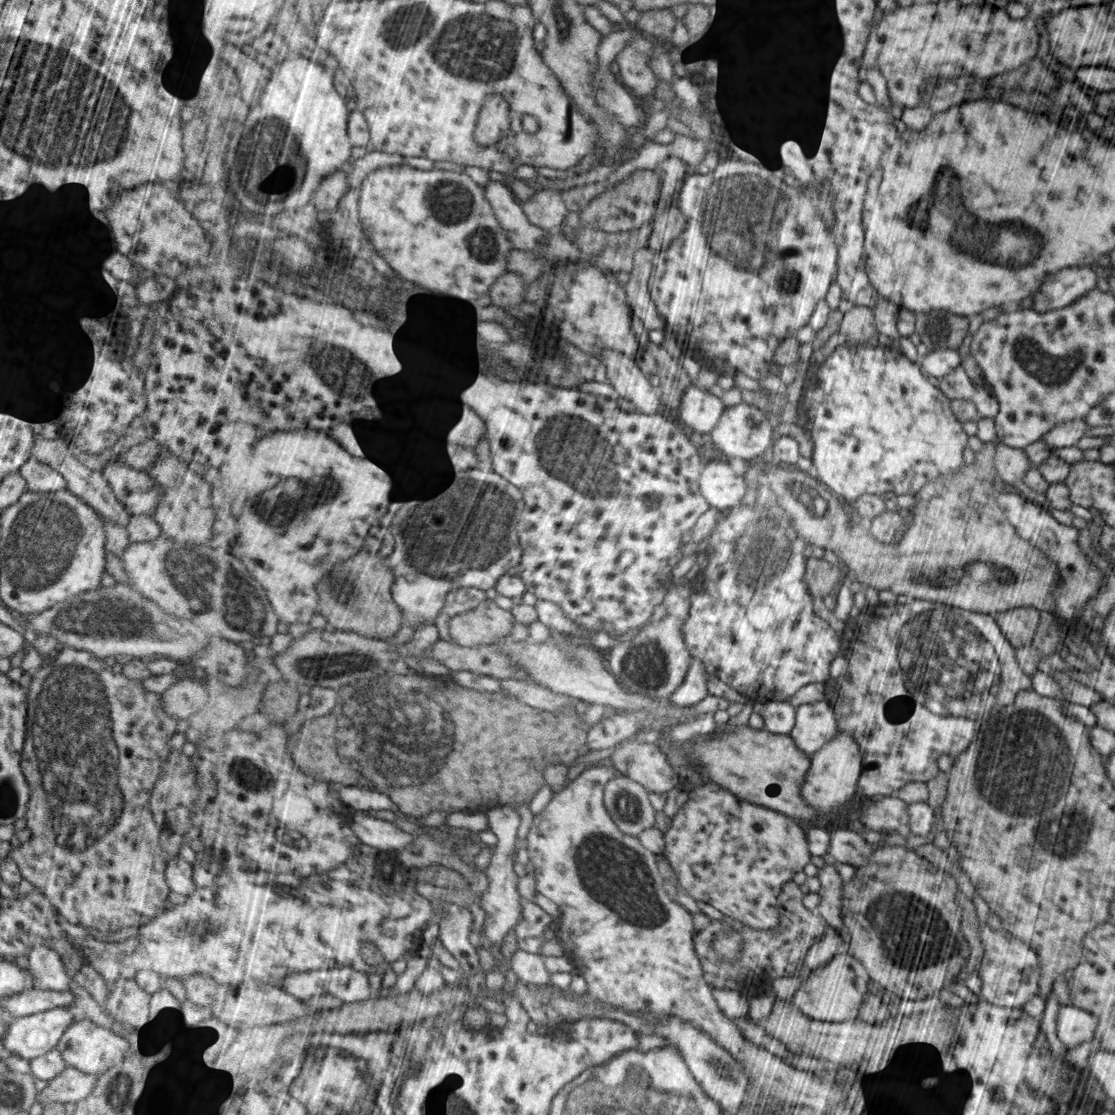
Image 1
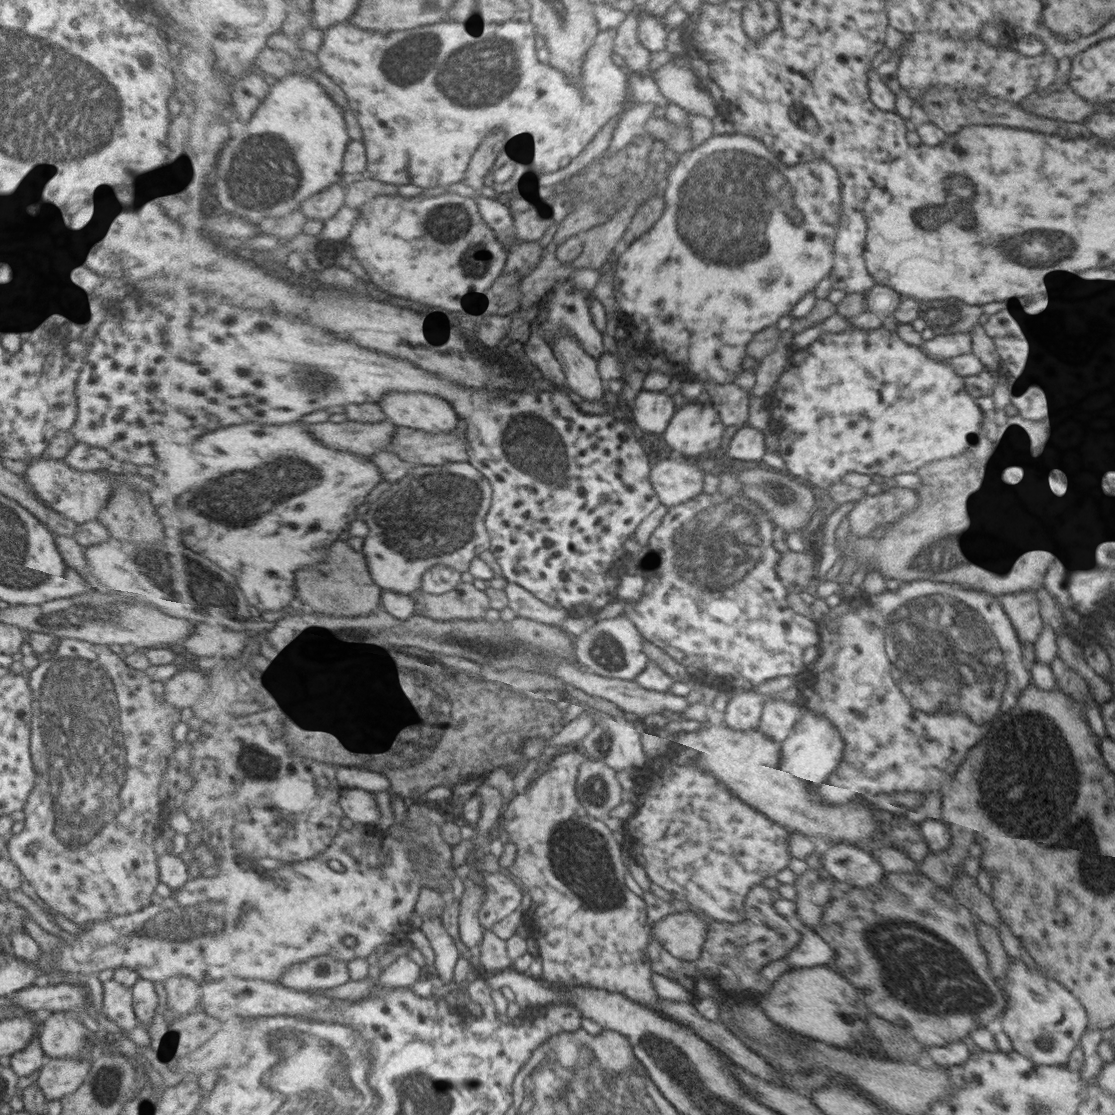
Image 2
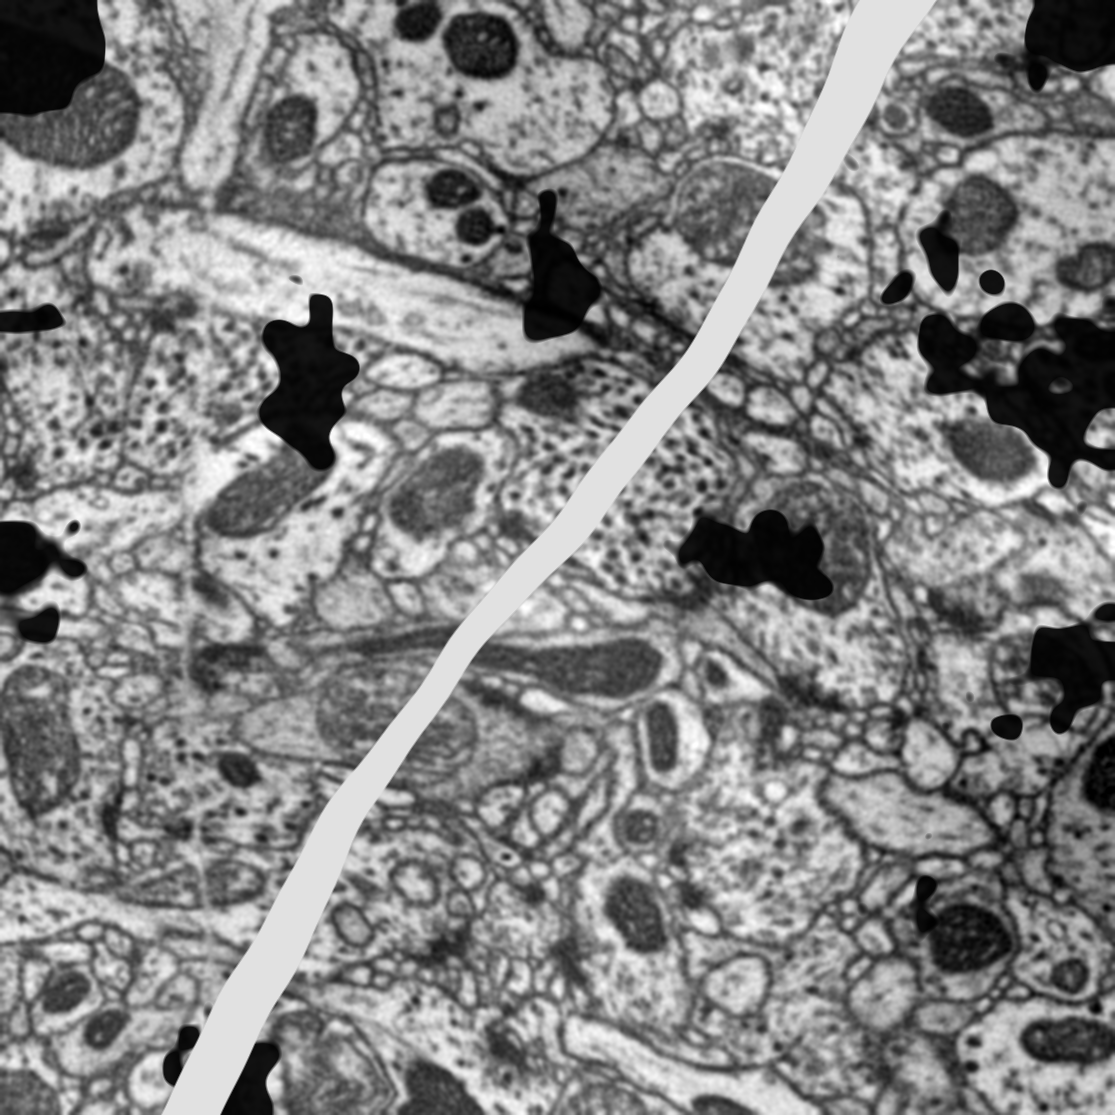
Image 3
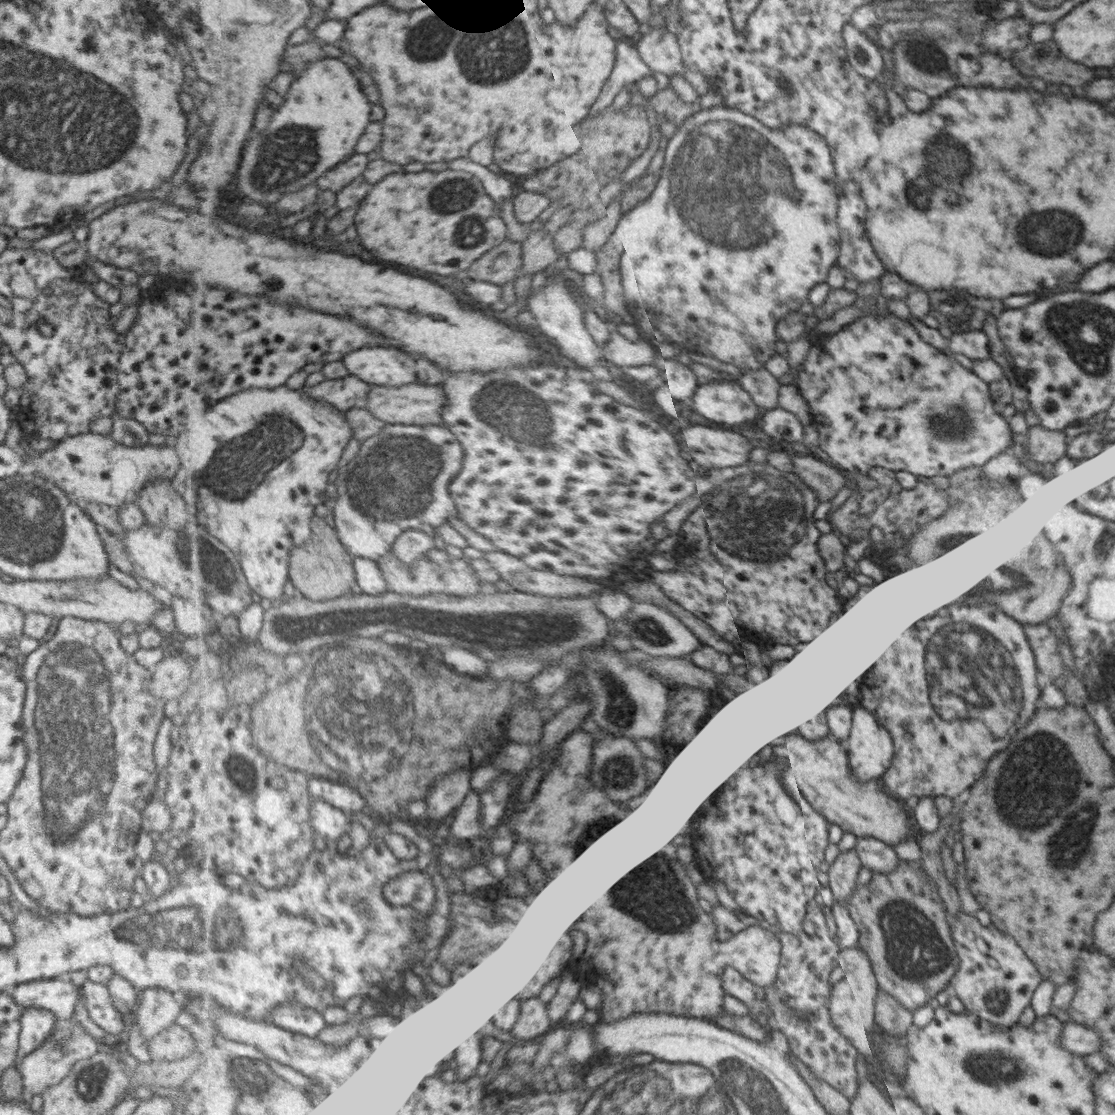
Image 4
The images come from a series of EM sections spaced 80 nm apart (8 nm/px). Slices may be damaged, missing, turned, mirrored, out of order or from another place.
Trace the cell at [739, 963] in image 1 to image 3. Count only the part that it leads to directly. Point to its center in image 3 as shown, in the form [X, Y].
[799, 1027]

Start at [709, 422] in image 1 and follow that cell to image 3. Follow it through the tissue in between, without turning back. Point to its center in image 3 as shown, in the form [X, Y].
[728, 388]

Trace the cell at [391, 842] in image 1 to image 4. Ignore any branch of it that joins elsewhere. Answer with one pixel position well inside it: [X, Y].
[328, 821]

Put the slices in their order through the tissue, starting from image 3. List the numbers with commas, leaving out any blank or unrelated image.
3, 4, 2, 1

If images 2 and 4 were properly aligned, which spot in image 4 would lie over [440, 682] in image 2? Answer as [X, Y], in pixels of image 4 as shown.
[397, 665]

